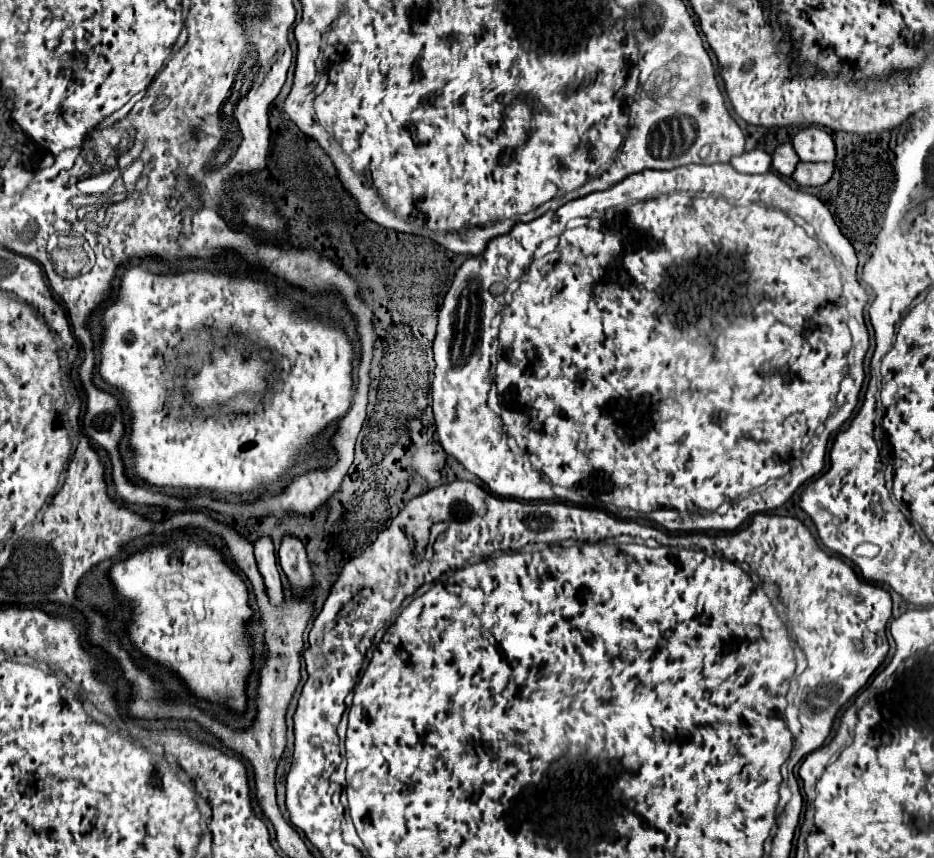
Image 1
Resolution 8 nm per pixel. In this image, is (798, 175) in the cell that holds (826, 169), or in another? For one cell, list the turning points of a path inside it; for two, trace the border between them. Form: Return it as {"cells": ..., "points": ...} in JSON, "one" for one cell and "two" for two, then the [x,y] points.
{"cells":"one","points":[[804,168]]}

